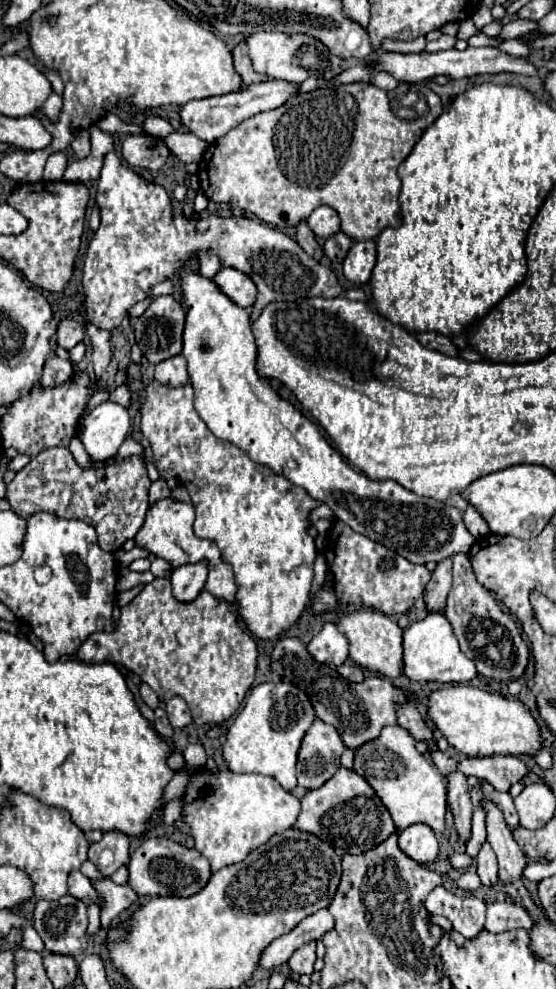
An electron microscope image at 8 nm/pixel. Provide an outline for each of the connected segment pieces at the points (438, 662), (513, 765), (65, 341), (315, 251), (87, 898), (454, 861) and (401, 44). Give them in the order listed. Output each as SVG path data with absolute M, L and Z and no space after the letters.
M429 613L423 621L415 621L403 631L403 661L405 675L411 681L439 681L439 683L469 683L477 677L477 669L459 649L459 641L453 635L453 627L441 613Z
M491 755L491 757L463 757L459 761L463 775L475 775L489 781L499 793L507 793L511 785L519 783L527 773L527 765L519 755Z
M73 319L61 321L57 329L57 345L63 349L73 349L77 343L85 339L85 327Z
M301 221L297 225L297 243L301 245L301 249L311 255L315 261L323 261L323 249L319 247L319 243L315 241L315 235L313 231L307 227L305 221Z
M73 871L69 875L69 895L73 895L79 901L83 901L87 907L91 903L101 907L101 903L103 903L103 897L99 895L99 891L95 891L93 883L81 871Z
M455 853L451 857L451 867L453 869L465 869L465 867L473 864L476 864L476 858L467 857L465 853Z
M424 36L419 37L419 39L411 39L411 41L391 41L391 39L387 39L387 41L383 41L381 49L399 51L399 53L419 53L419 51L425 49L425 45L427 45L427 41L425 41Z

